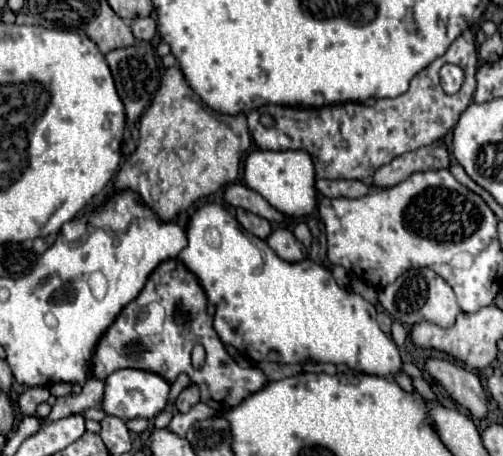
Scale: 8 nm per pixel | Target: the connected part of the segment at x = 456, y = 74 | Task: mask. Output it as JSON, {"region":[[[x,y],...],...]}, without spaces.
{"region":[[[448,63],[448,65],[444,65],[440,69],[440,81],[442,81],[444,93],[454,95],[454,93],[460,91],[460,87],[464,83],[464,73],[462,73],[462,69],[458,65],[450,65]]]}

